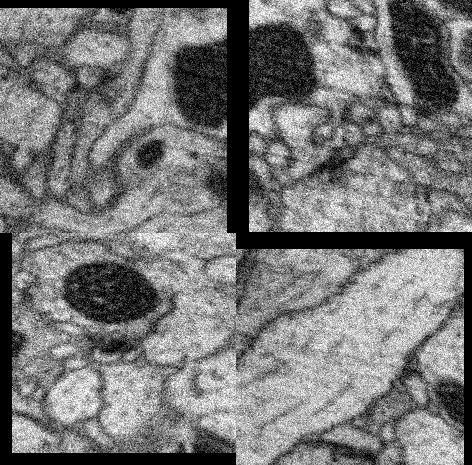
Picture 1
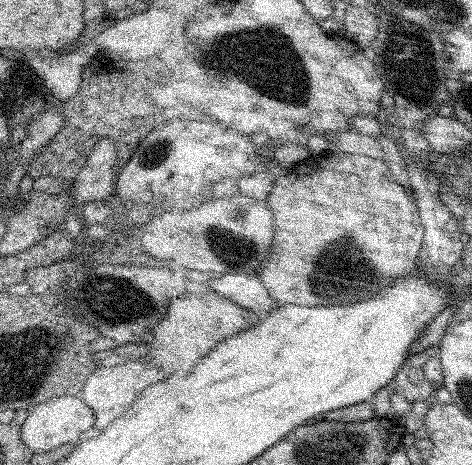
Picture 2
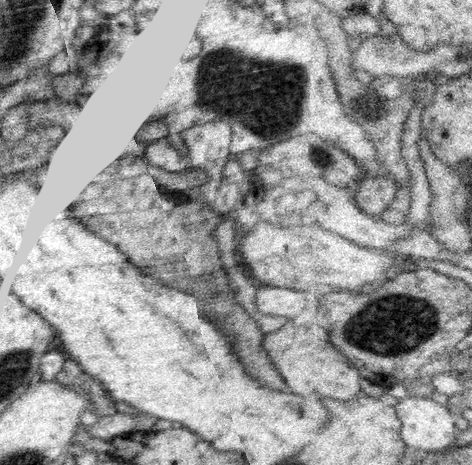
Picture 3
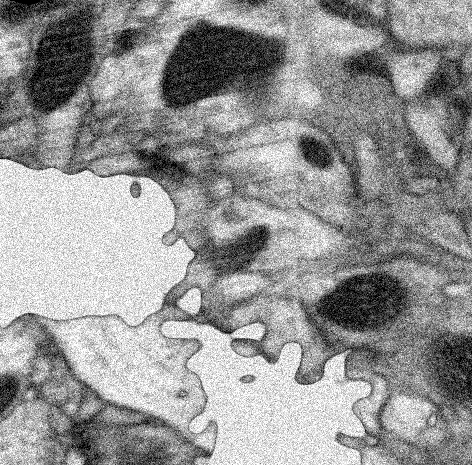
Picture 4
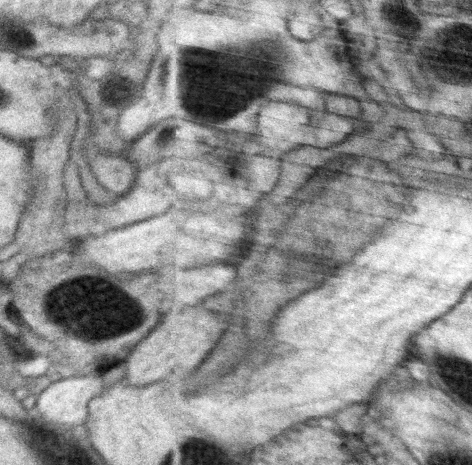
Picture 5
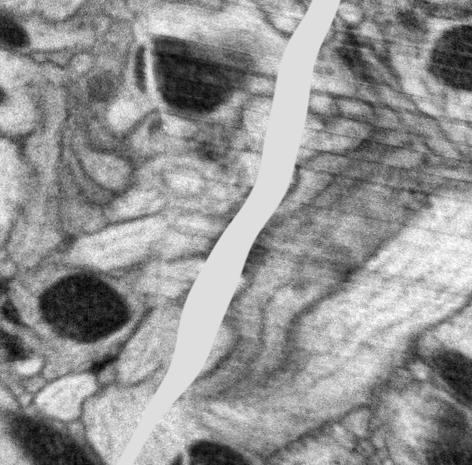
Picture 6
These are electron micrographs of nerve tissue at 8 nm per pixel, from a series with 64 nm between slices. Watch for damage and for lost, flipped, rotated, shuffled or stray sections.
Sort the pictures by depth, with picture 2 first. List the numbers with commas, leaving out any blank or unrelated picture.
2, 4, 1, 3, 5, 6

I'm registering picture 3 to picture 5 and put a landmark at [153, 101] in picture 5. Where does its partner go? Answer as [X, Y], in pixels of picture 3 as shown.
[331, 118]

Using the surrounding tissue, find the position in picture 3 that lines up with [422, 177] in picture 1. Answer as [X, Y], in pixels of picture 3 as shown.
[39, 156]

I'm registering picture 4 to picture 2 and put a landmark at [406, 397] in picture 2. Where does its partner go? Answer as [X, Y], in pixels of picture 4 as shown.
[65, 397]

